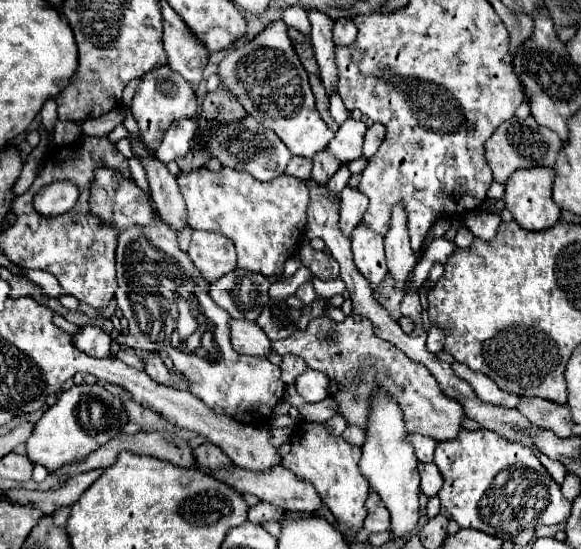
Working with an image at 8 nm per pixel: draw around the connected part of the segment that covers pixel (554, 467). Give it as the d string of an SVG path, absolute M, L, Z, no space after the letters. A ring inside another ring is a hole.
M537 453L537 457L543 463L543 467L551 473L551 477L561 485L563 483L563 477L565 477L565 465L561 465L559 461L553 461L553 459L549 459L549 457L541 455L541 453Z

